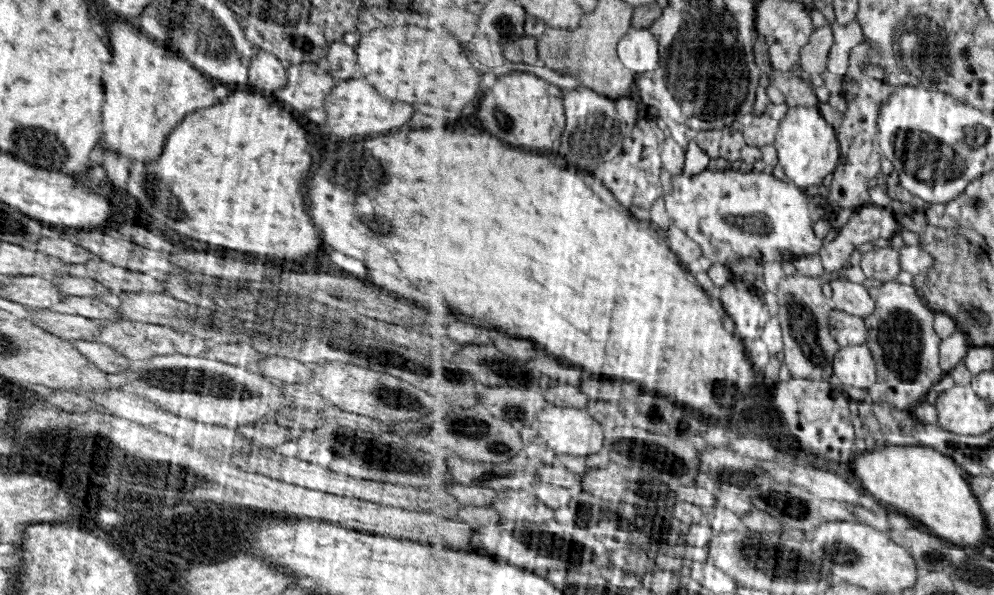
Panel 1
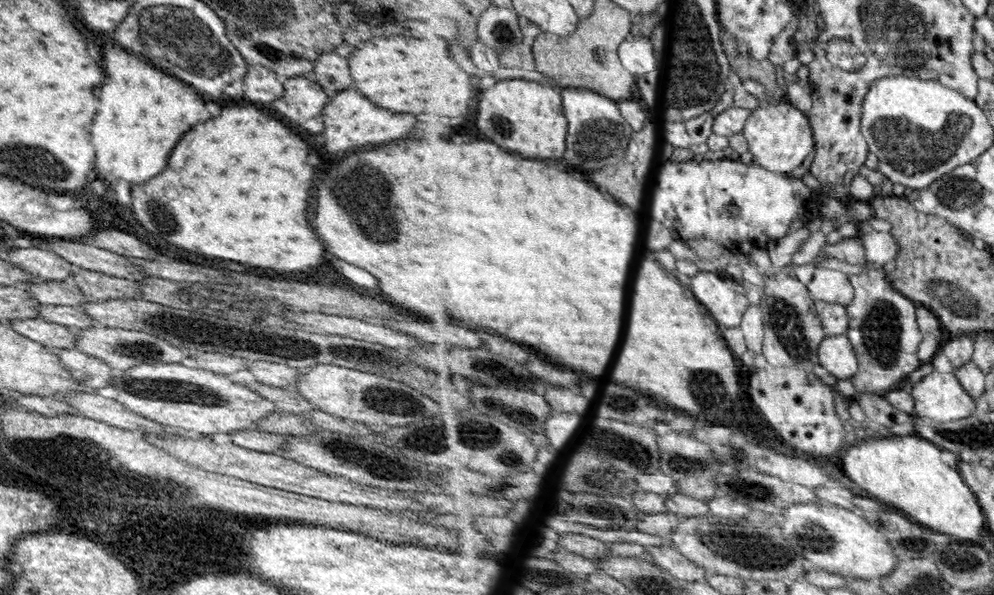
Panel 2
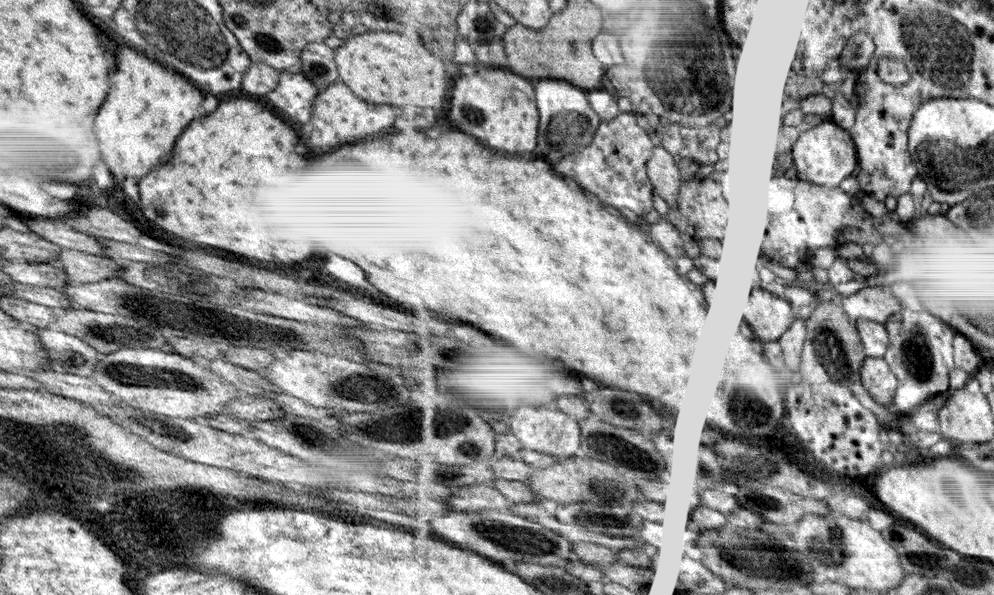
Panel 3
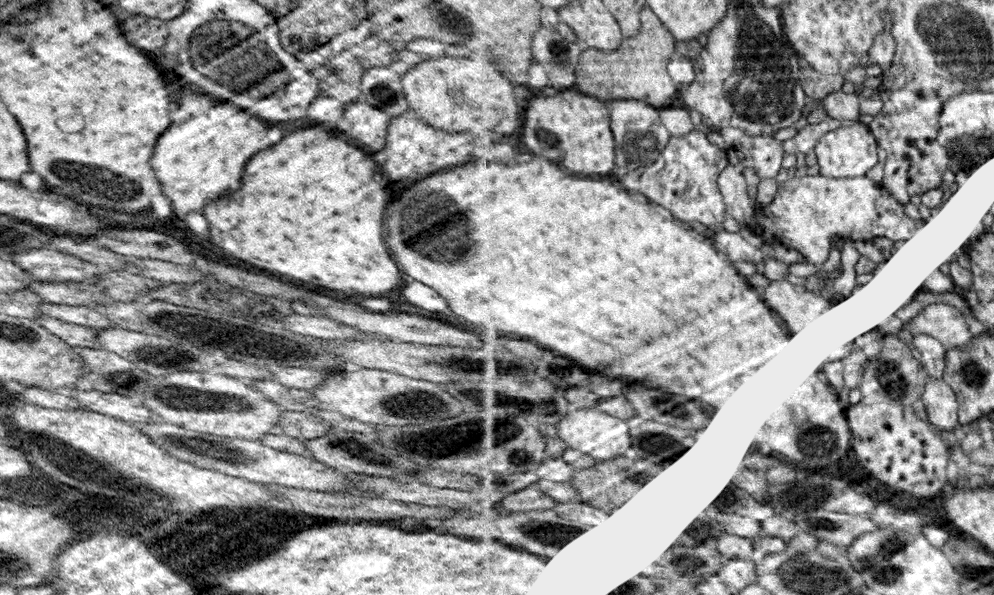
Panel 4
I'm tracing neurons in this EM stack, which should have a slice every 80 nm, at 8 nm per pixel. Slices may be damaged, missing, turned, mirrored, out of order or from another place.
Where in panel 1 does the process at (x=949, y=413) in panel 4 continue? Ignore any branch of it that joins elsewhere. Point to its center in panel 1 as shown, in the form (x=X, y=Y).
(x=856, y=366)

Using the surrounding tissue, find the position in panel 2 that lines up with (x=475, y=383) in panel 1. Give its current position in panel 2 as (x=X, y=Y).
(x=484, y=389)

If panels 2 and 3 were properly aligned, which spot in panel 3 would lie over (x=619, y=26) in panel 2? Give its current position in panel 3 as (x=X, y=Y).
(x=592, y=17)

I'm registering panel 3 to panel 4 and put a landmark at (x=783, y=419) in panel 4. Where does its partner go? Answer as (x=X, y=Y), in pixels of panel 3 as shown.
(x=721, y=395)

